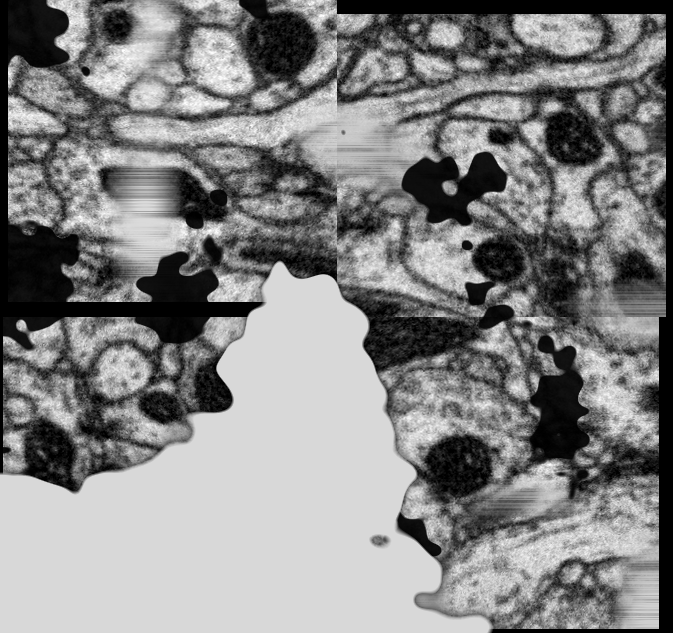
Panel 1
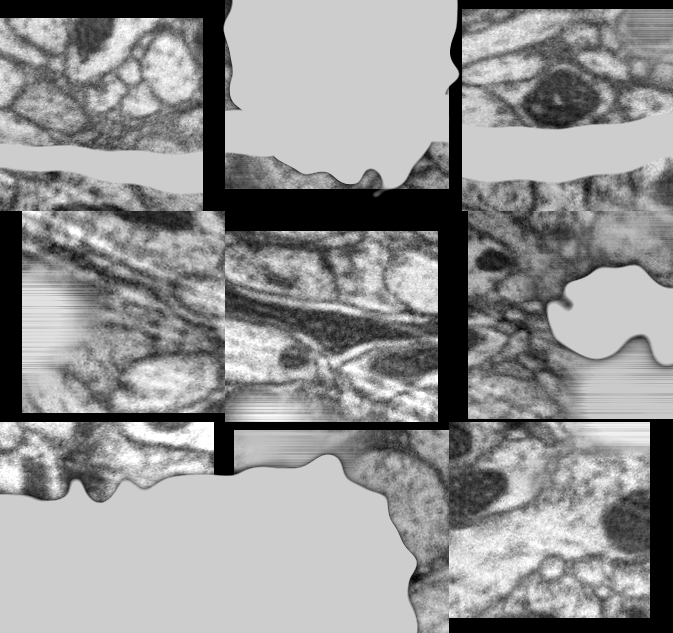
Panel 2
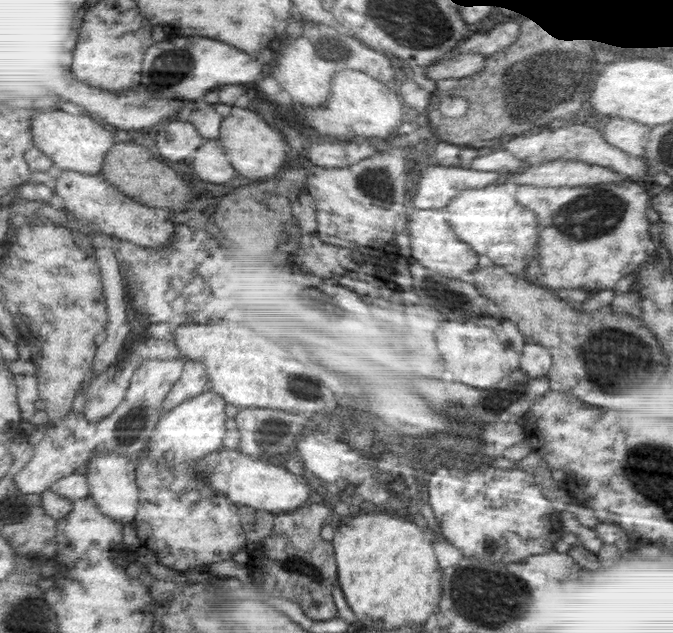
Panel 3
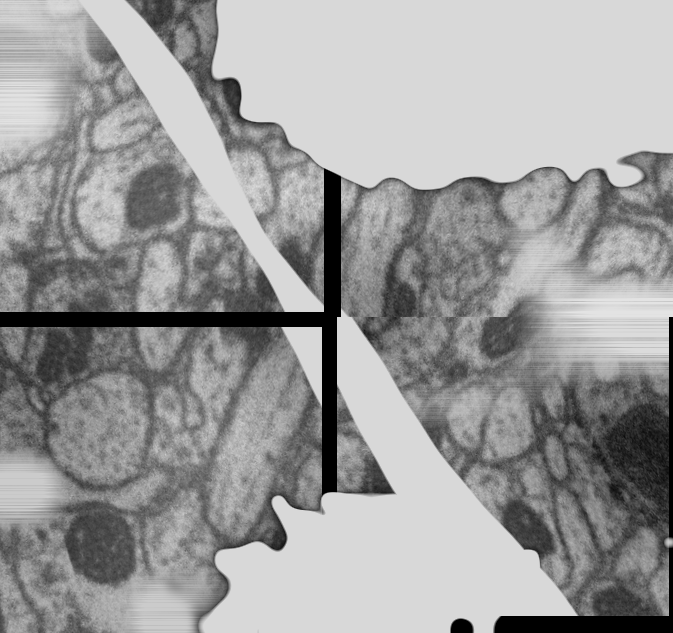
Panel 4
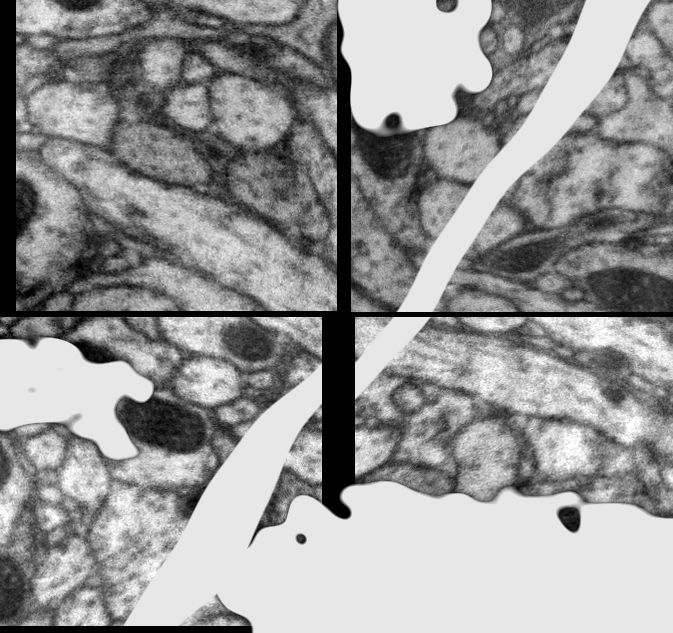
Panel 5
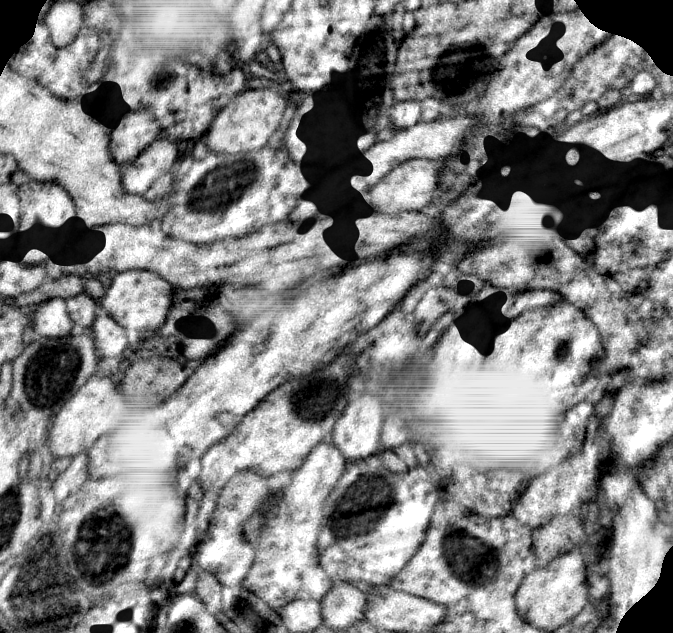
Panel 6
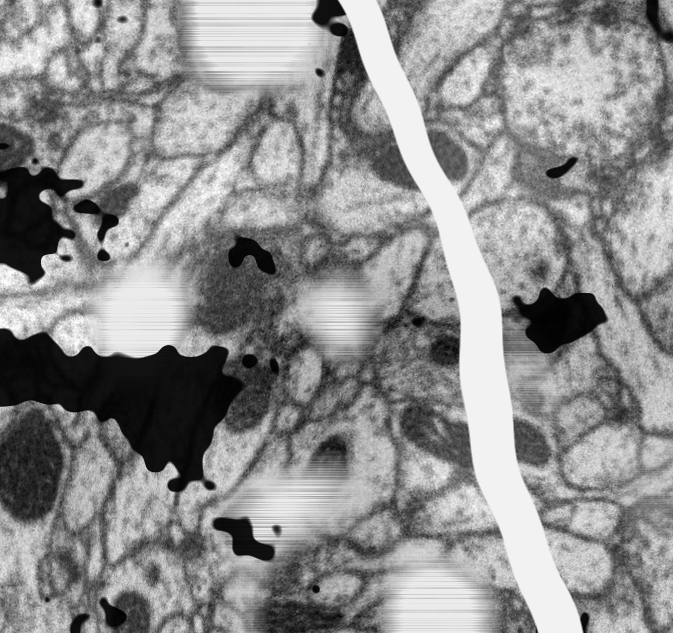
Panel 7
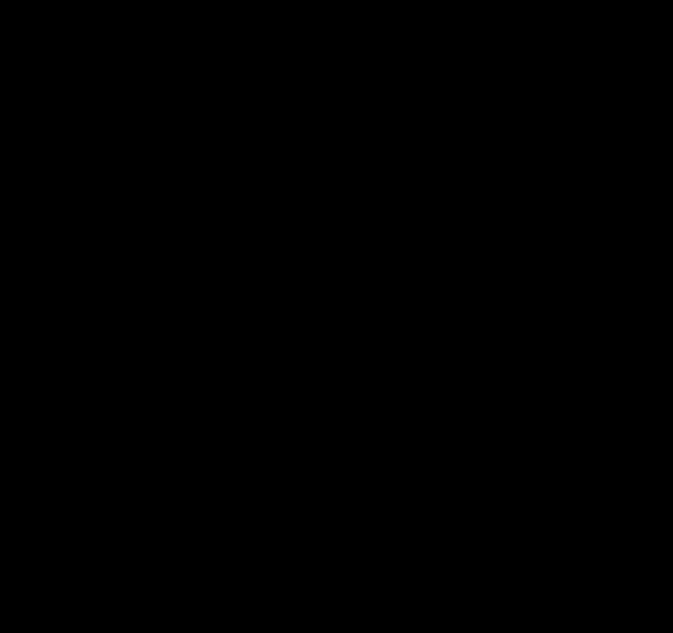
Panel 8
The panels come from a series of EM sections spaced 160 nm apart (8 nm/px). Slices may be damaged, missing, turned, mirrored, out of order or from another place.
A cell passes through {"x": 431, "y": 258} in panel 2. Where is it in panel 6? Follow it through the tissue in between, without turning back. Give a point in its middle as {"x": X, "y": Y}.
{"x": 408, "y": 187}

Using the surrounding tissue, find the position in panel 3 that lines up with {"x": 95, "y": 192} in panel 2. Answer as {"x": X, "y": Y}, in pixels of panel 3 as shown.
{"x": 179, "y": 237}

